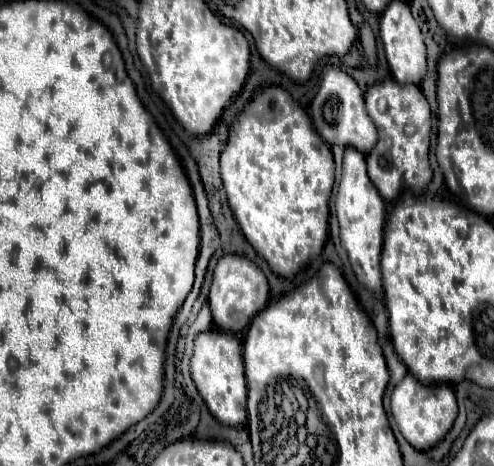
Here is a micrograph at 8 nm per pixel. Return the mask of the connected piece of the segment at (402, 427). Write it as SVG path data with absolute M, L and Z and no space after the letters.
M407 374L391 394L391 414L397 422L399 432L413 448L429 450L437 446L443 440L443 436L453 428L453 422L457 418L455 392L447 384L423 386L411 374Z

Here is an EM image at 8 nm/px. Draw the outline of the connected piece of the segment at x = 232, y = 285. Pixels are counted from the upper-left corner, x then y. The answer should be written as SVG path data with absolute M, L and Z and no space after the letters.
M229 254L217 262L211 292L209 292L209 308L213 314L213 322L217 330L229 334L245 332L249 320L261 312L269 302L269 284L259 266L249 262L245 256Z

